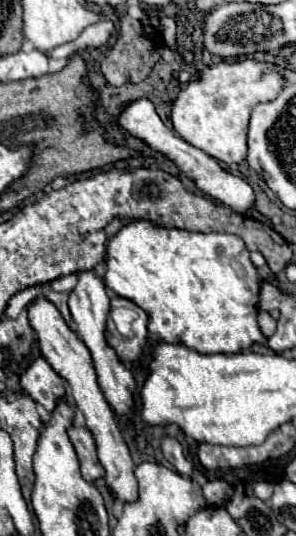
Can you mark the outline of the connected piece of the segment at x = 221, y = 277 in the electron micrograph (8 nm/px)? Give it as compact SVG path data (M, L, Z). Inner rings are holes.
M147 220L131 222L121 228L121 232L115 234L107 244L105 286L117 296L141 306L149 314L149 334L161 338L163 342L183 344L201 354L233 354L265 340L257 326L257 304L261 286L259 274L249 260L249 250L239 236L161 228Z

